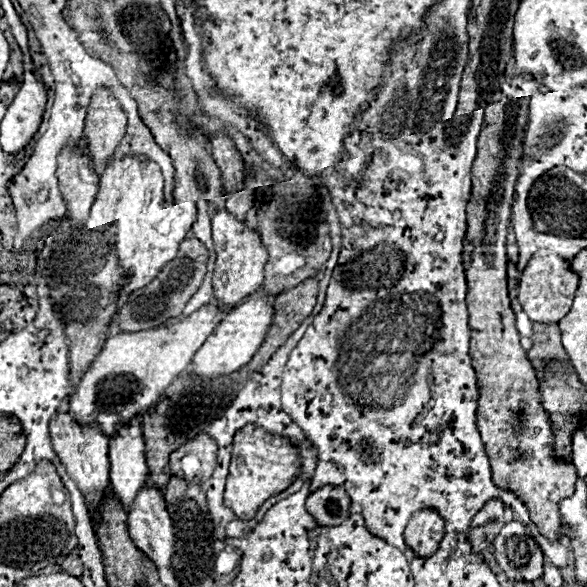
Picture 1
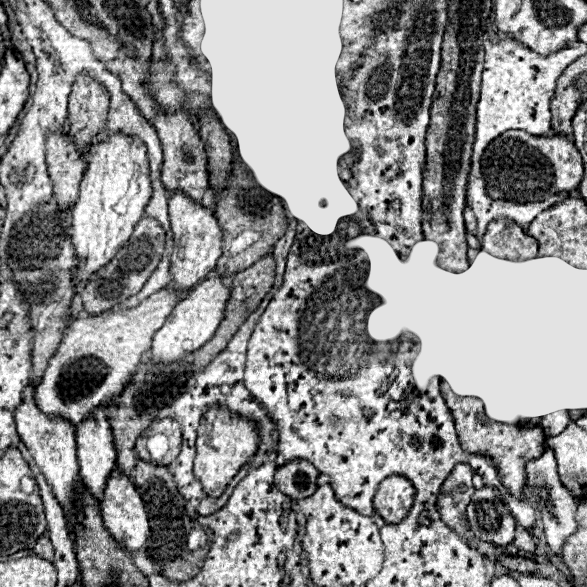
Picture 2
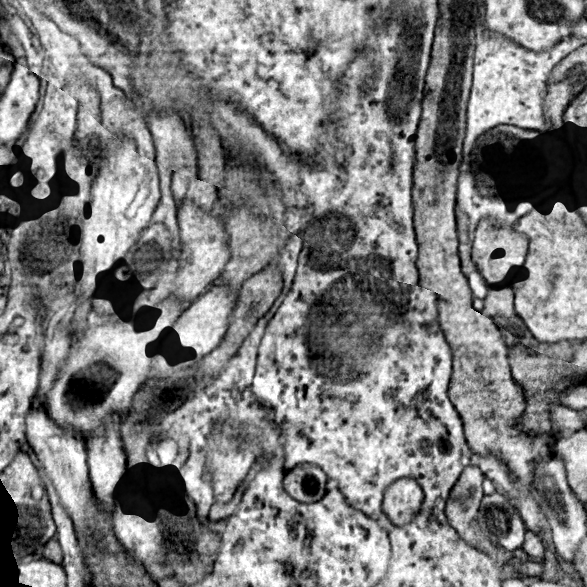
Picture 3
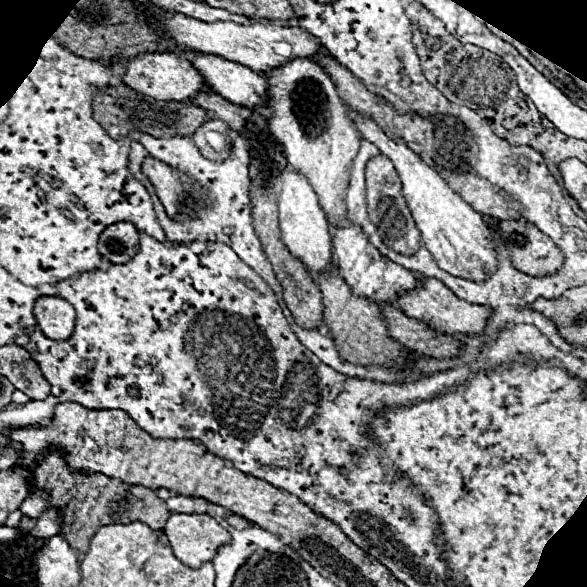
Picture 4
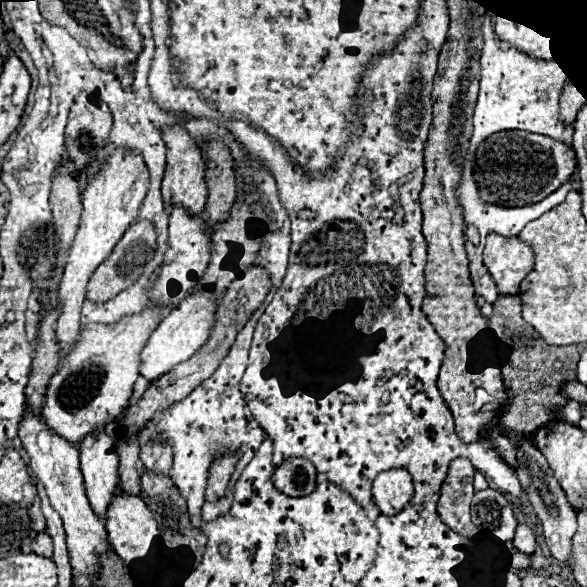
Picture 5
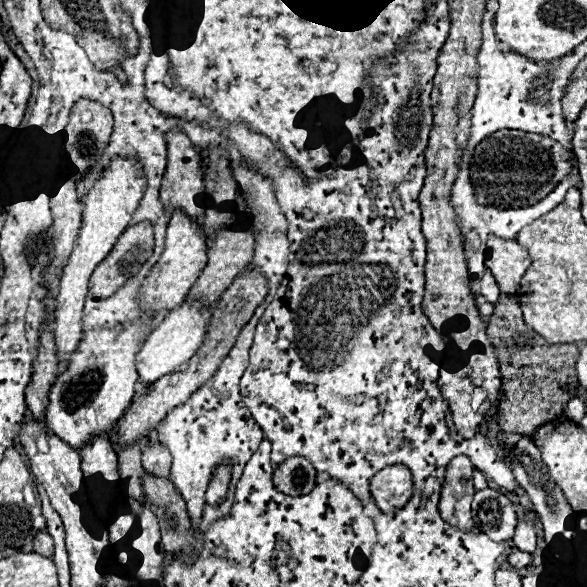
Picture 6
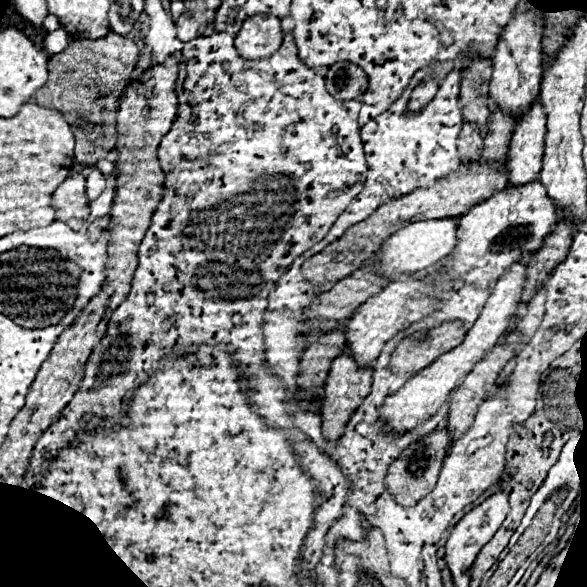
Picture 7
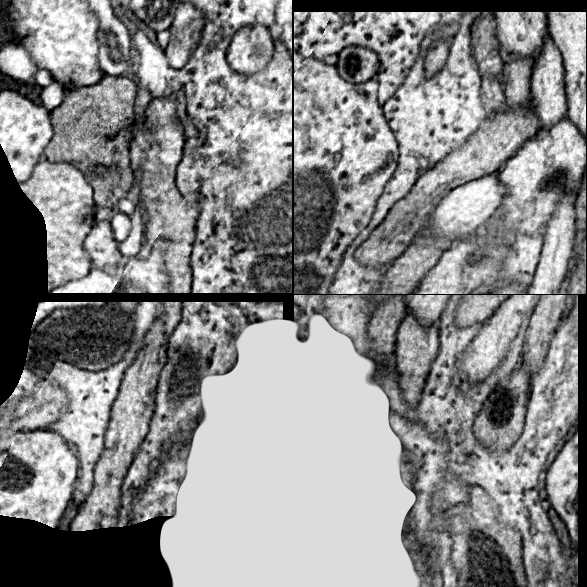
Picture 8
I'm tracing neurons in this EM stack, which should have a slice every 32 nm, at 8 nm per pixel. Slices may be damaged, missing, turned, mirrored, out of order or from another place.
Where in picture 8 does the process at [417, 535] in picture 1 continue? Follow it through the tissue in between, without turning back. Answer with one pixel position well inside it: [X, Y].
[249, 52]

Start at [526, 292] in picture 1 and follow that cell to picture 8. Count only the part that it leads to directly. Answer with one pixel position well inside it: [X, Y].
[100, 243]

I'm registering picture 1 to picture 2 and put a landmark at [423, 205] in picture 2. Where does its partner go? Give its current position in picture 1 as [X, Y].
[466, 237]

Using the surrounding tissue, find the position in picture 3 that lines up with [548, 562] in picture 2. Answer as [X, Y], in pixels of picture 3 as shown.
[557, 567]

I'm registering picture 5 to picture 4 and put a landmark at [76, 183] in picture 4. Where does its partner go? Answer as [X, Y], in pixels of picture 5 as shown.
[267, 545]

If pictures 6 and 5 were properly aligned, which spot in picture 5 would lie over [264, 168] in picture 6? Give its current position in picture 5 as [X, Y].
[264, 168]

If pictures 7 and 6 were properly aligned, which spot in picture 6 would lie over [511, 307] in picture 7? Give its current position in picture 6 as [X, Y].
[57, 326]

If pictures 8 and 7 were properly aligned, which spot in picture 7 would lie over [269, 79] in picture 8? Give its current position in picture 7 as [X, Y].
[270, 72]

